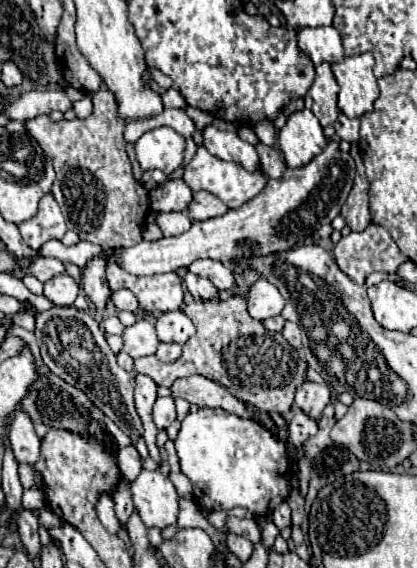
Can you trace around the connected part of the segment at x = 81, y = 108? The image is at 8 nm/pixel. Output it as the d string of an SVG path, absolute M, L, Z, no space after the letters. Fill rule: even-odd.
M87 92L87 94L85 94L85 98L81 98L79 102L75 102L75 104L73 104L73 108L75 108L75 112L77 112L77 116L79 116L79 118L87 118L87 116L91 114L91 110L93 110L91 94Z

